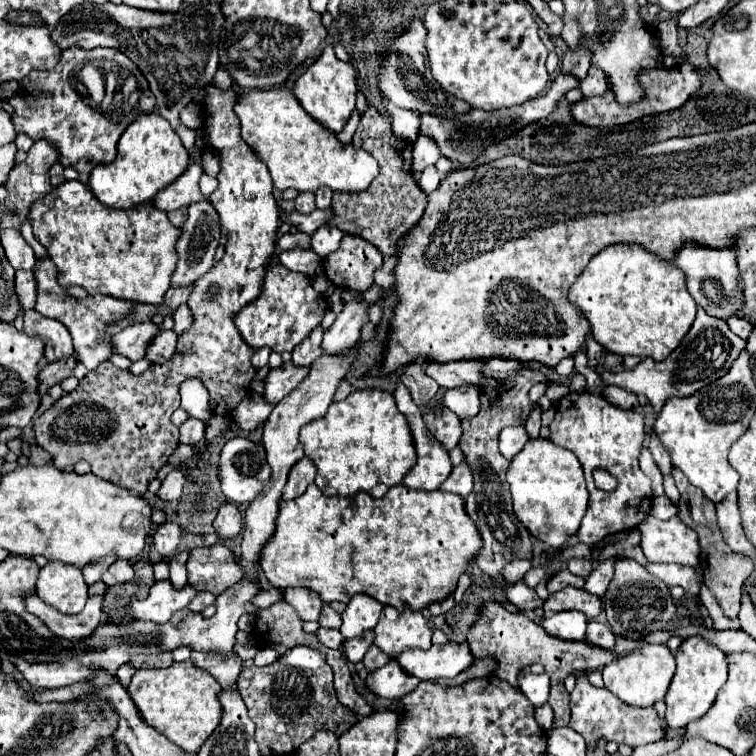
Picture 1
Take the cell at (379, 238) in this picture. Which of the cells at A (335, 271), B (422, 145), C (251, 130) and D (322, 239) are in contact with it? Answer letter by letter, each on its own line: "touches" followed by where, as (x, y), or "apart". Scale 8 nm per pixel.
A: touches (366, 241)
B: touches (411, 158)
C: touches (373, 178)
D: touches (336, 228)

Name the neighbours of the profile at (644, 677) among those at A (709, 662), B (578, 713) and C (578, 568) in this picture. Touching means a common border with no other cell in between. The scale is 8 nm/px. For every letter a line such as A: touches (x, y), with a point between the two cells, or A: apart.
A: touches (673, 675)
B: touches (623, 701)
C: apart

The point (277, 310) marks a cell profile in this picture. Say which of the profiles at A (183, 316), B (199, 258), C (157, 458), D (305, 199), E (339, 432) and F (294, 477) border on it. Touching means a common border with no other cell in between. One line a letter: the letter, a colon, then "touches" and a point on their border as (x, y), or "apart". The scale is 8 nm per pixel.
A: apart
B: apart
C: touches (244, 307)
D: apart
E: apart
F: apart

